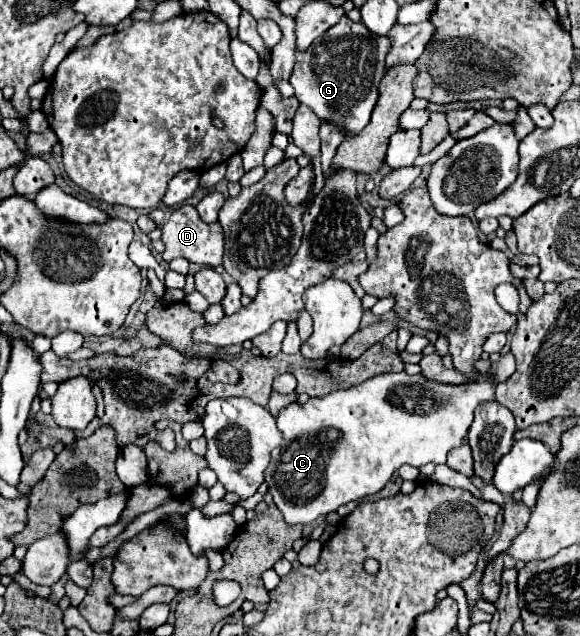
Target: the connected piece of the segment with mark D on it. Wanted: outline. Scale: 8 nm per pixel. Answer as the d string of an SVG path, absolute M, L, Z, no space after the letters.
M180 205L170 219L164 223L162 227L162 241L166 245L166 251L162 255L162 259L166 263L170 263L176 257L184 257L190 263L198 263L198 265L206 265L206 267L218 267L222 265L222 251L224 251L224 231L218 223L204 223L198 217L198 211L194 207L188 205Z

